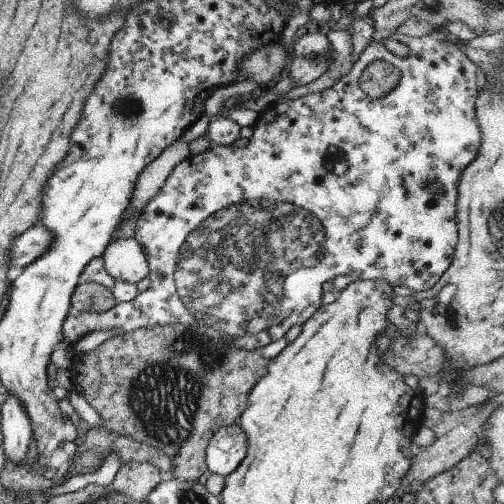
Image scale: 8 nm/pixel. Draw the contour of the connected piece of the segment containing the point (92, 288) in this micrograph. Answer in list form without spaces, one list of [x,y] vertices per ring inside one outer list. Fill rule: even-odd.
[[[95,282],[79,283],[70,299],[70,306],[79,313],[101,313],[110,310],[115,305],[110,289],[105,289]]]

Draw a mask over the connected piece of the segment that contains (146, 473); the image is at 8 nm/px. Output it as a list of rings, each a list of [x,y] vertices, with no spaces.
[[[129,462],[120,466],[107,488],[109,493],[120,493],[135,501],[145,501],[149,492],[163,477],[158,469],[149,463]]]

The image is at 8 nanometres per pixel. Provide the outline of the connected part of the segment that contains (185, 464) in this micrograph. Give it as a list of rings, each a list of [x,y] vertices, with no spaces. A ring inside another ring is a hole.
[[[183,323],[140,327],[105,340],[93,351],[72,354],[71,358],[73,363],[68,371],[72,388],[95,409],[105,429],[145,445],[153,444],[153,448],[171,459],[171,478],[185,483],[197,480],[205,472],[205,452],[211,436],[242,416],[248,406],[248,393],[267,373],[268,366],[259,349],[246,352],[227,346]]]

